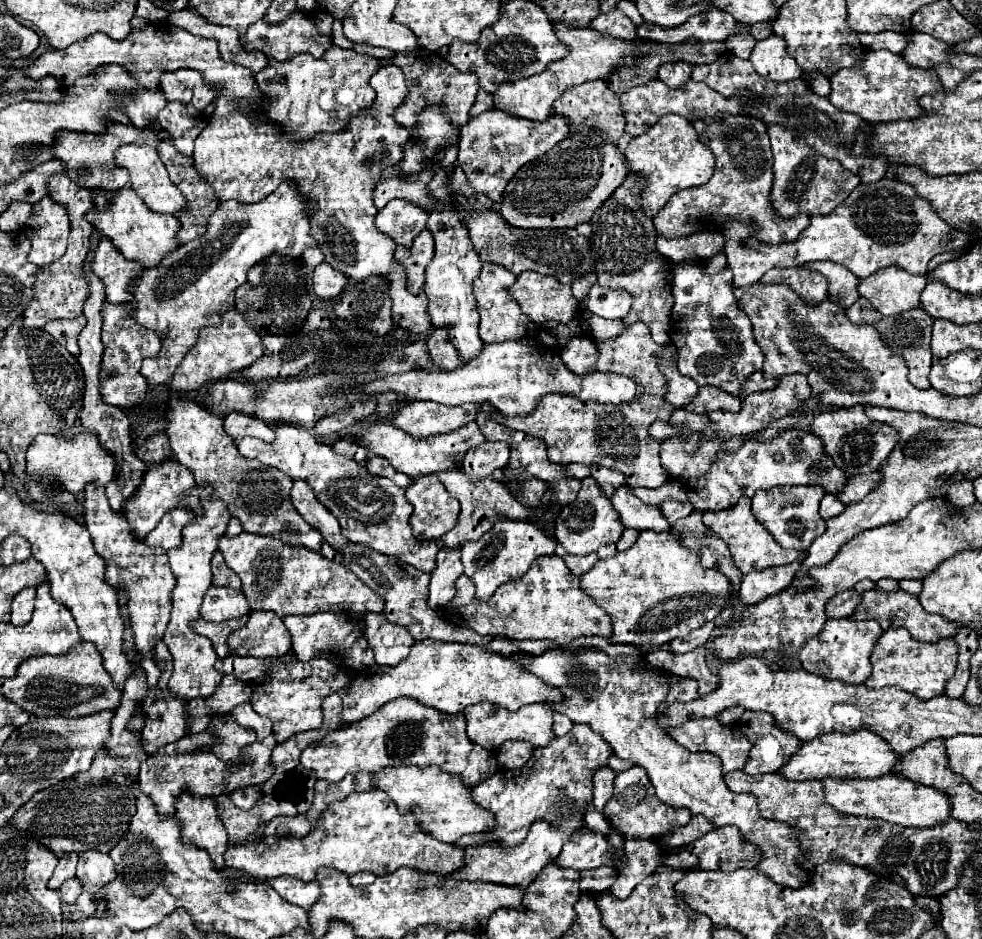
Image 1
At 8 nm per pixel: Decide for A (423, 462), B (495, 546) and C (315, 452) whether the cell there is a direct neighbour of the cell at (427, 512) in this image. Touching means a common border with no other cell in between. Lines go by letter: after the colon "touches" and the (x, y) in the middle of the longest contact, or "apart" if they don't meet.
A: touches (425, 475)
B: apart
C: touches (410, 518)

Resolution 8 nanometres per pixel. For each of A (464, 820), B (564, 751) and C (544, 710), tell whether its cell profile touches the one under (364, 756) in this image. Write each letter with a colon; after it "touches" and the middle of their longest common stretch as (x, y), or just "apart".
A: touches (426, 766)
B: touches (485, 779)
C: touches (471, 740)

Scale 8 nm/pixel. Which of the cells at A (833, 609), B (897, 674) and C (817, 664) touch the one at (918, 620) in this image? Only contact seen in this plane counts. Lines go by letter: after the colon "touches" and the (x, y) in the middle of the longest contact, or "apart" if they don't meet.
A: touches (856, 606)
B: touches (925, 641)
C: touches (867, 620)

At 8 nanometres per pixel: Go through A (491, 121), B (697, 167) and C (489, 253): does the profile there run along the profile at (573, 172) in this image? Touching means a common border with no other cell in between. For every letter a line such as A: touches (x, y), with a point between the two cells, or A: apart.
A: touches (528, 162)
B: touches (626, 162)
C: touches (529, 228)

